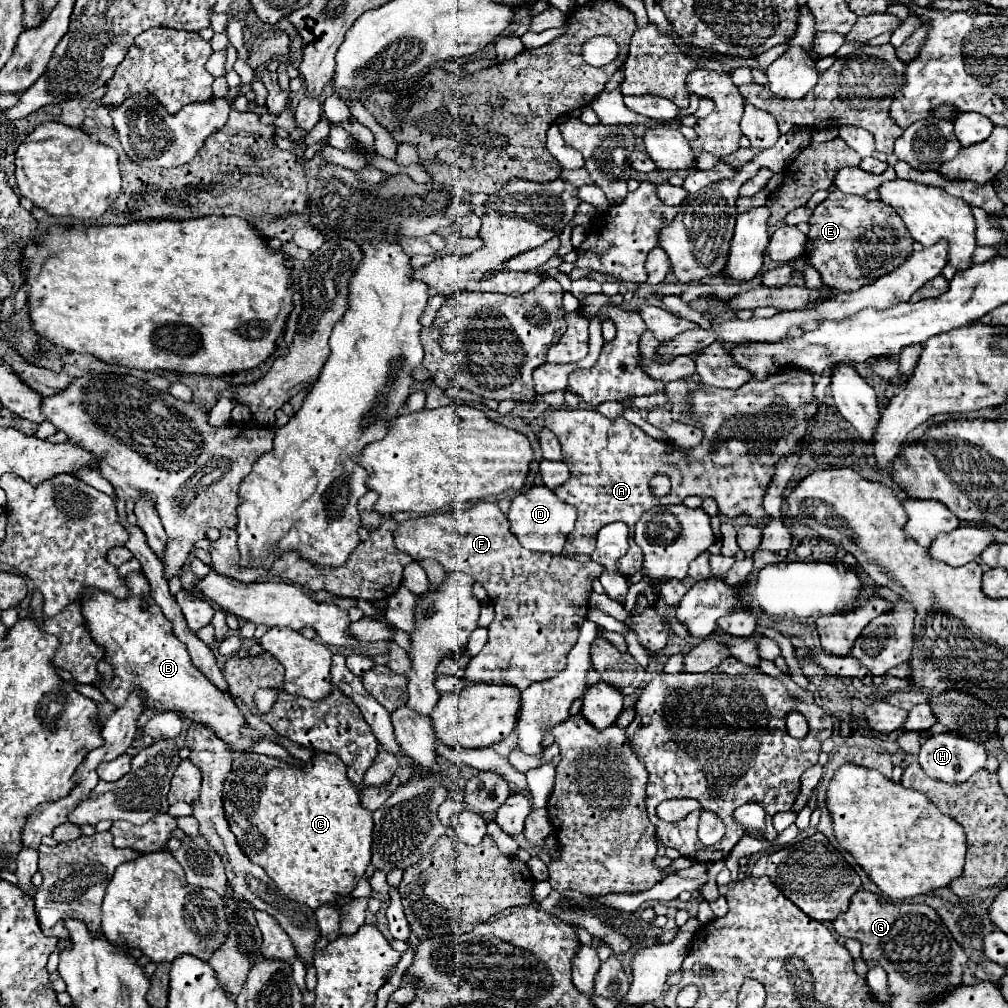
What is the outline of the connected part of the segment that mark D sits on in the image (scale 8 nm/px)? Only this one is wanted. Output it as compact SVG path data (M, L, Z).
M544 485L532 487L522 495L516 495L512 499L510 511L508 511L508 521L512 525L512 533L520 541L522 547L532 549L532 551L548 551L554 555L560 555L566 543L566 537L572 533L574 523L576 523L576 509L572 505L566 505L560 501L554 491L546 489Z

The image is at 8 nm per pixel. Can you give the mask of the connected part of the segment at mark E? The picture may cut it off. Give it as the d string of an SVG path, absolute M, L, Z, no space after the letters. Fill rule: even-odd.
M836 189L814 209L810 217L804 257L820 273L826 287L836 293L850 293L904 263L912 253L912 245L914 239L890 205L884 205L882 201L866 201L864 197L846 195Z

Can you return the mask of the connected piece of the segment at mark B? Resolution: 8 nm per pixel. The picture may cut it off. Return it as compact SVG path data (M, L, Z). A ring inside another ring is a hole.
M136 571L130 573L126 577L126 585L130 589L128 599L116 599L114 595L106 593L106 591L98 591L98 589L90 589L92 595L84 595L82 601L82 613L86 619L86 627L92 635L92 639L102 645L106 649L106 661L114 665L114 679L110 683L100 683L96 681L96 687L102 691L102 695L114 705L114 707L122 707L128 699L128 695L134 689L142 691L144 697L144 705L148 709L156 709L156 711L178 711L184 717L192 719L194 723L206 725L208 729L214 729L214 733L218 733L218 737L222 737L228 745L230 751L250 751L252 745L256 745L260 739L258 737L250 737L242 733L242 727L248 725L246 717L242 715L242 711L238 709L234 697L226 691L220 691L208 677L204 677L190 661L190 655L186 651L186 647L178 641L178 637L174 637L172 633L172 625L170 621L166 621L166 617L162 615L162 611L158 609L158 605L152 601L150 597L150 585L144 573ZM142 601L150 601L150 609L144 611L142 609Z

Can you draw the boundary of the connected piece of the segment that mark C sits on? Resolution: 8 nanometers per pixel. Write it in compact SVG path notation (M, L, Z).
M236 753L232 757L232 771L226 777L226 785L222 789L222 803L224 803L224 813L226 821L230 825L230 831L236 835L236 841L246 857L260 865L268 877L276 883L276 887L286 893L292 901L302 903L310 909L318 909L320 905L336 905L340 897L350 897L356 883L364 875L368 863L370 863L370 843L372 843L372 811L364 809L360 805L360 789L346 777L346 765L342 763L340 757L330 755L330 753L314 753L314 759L306 763L306 767L292 767L280 759L268 757L268 755L258 755L258 753Z

